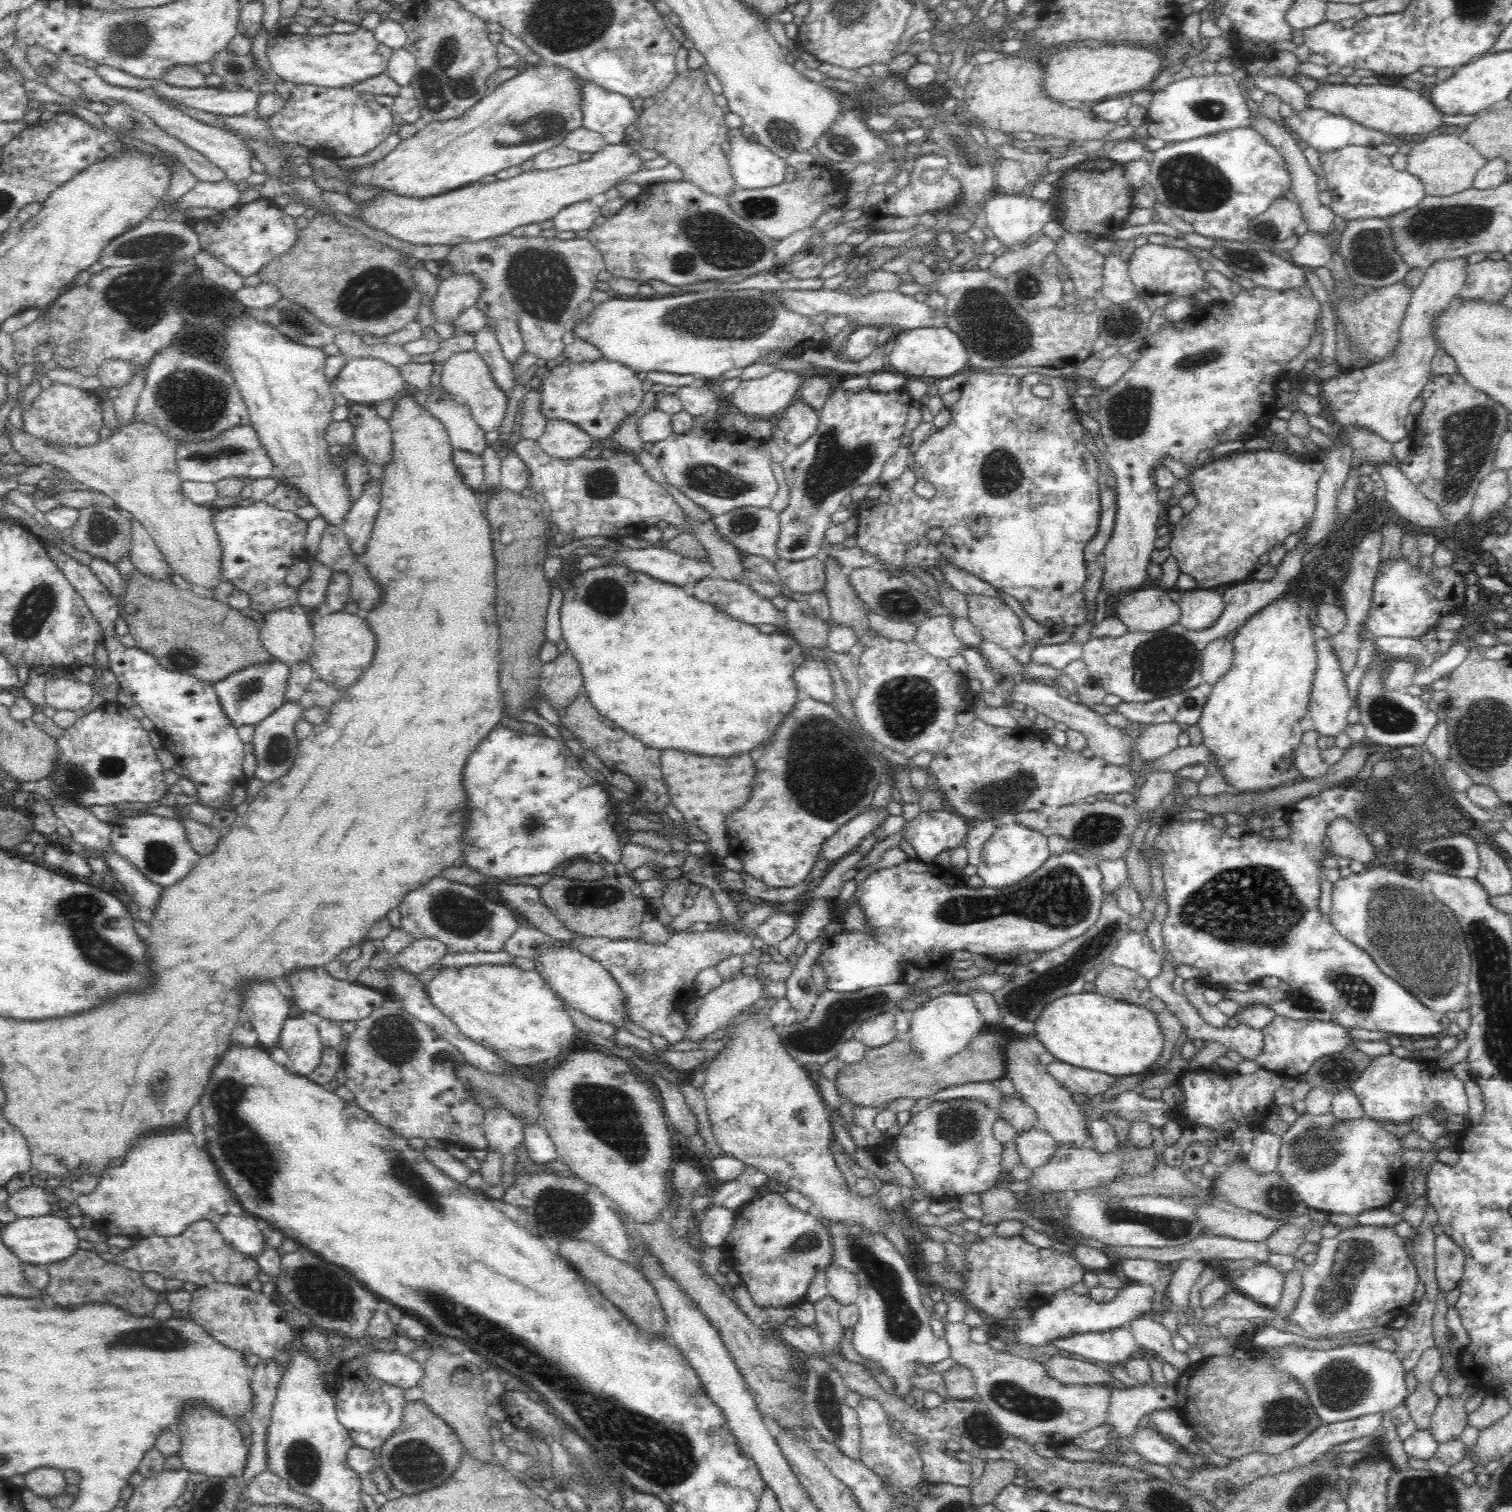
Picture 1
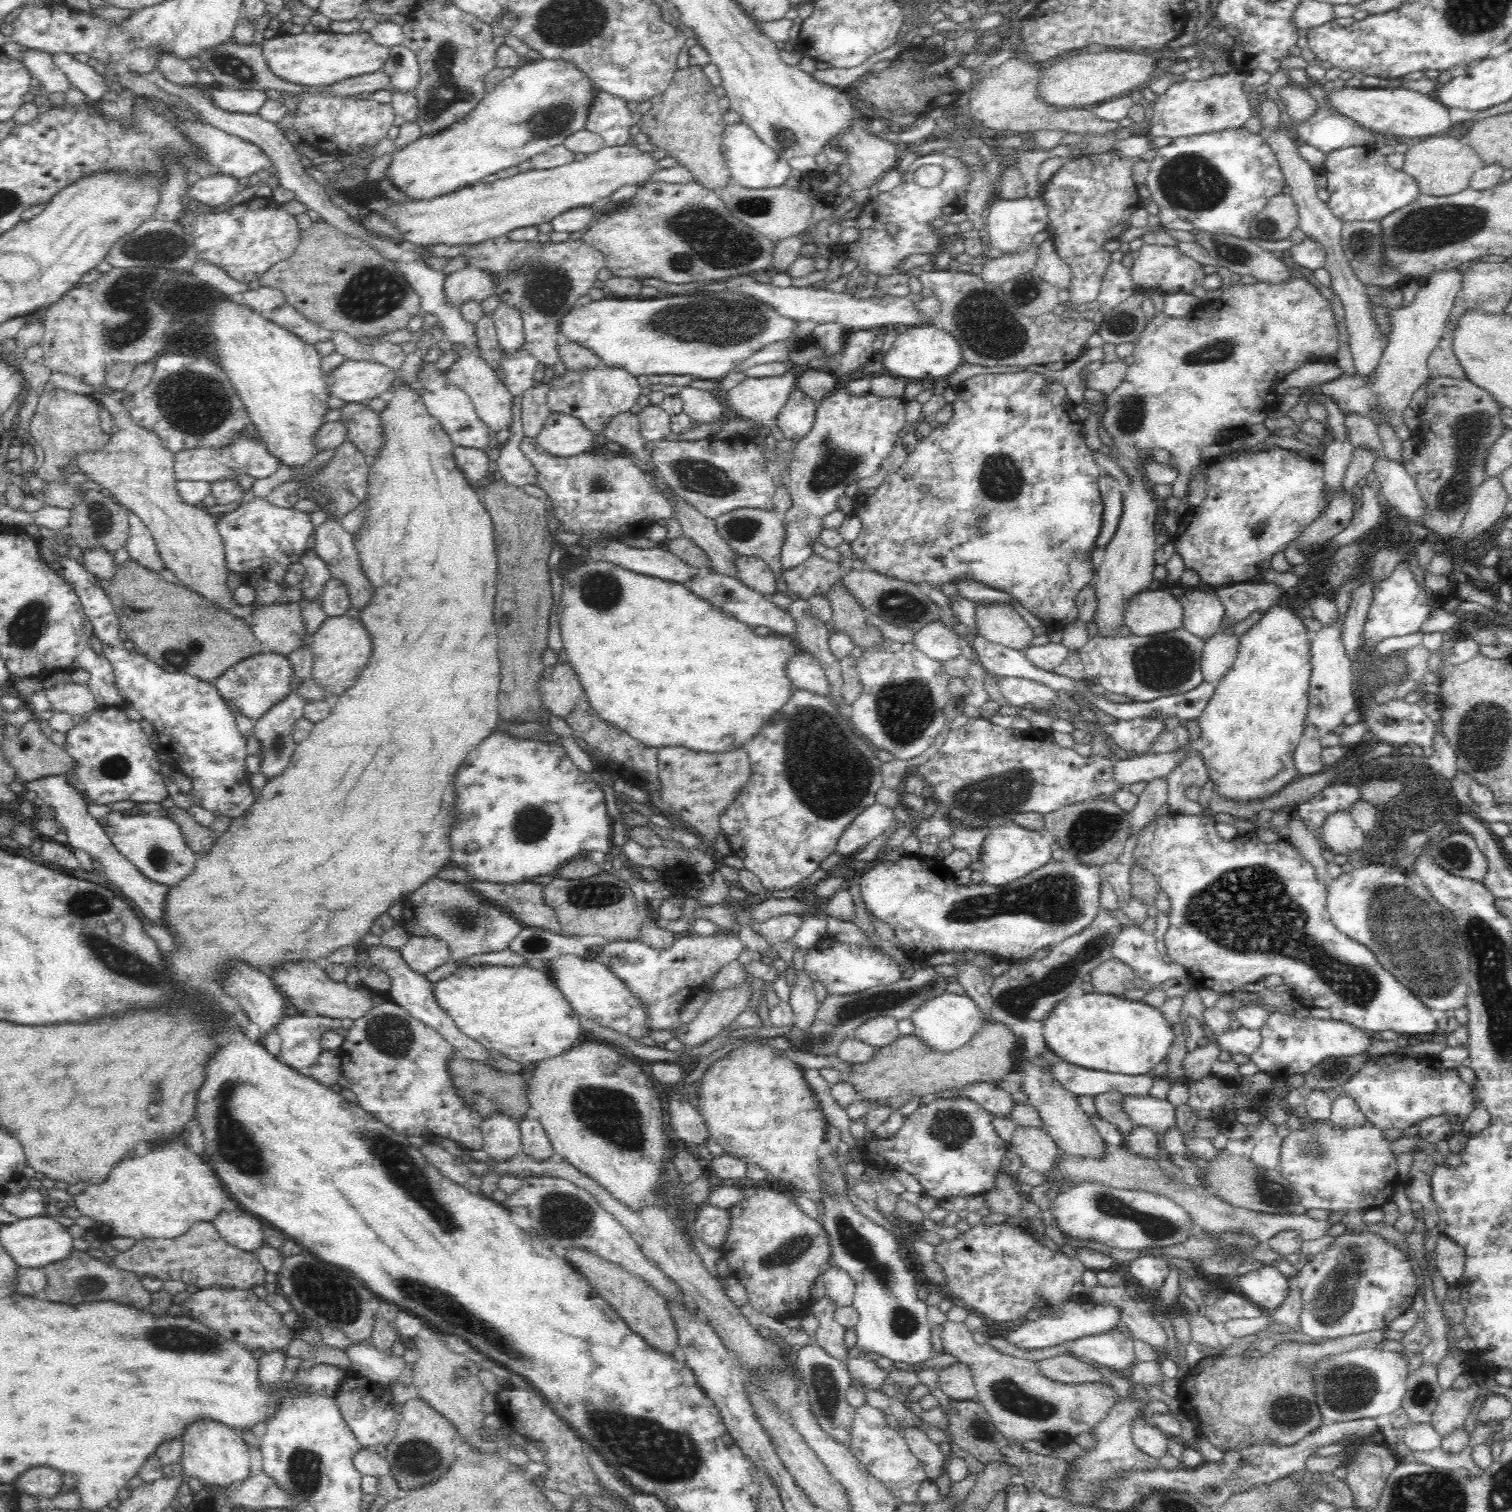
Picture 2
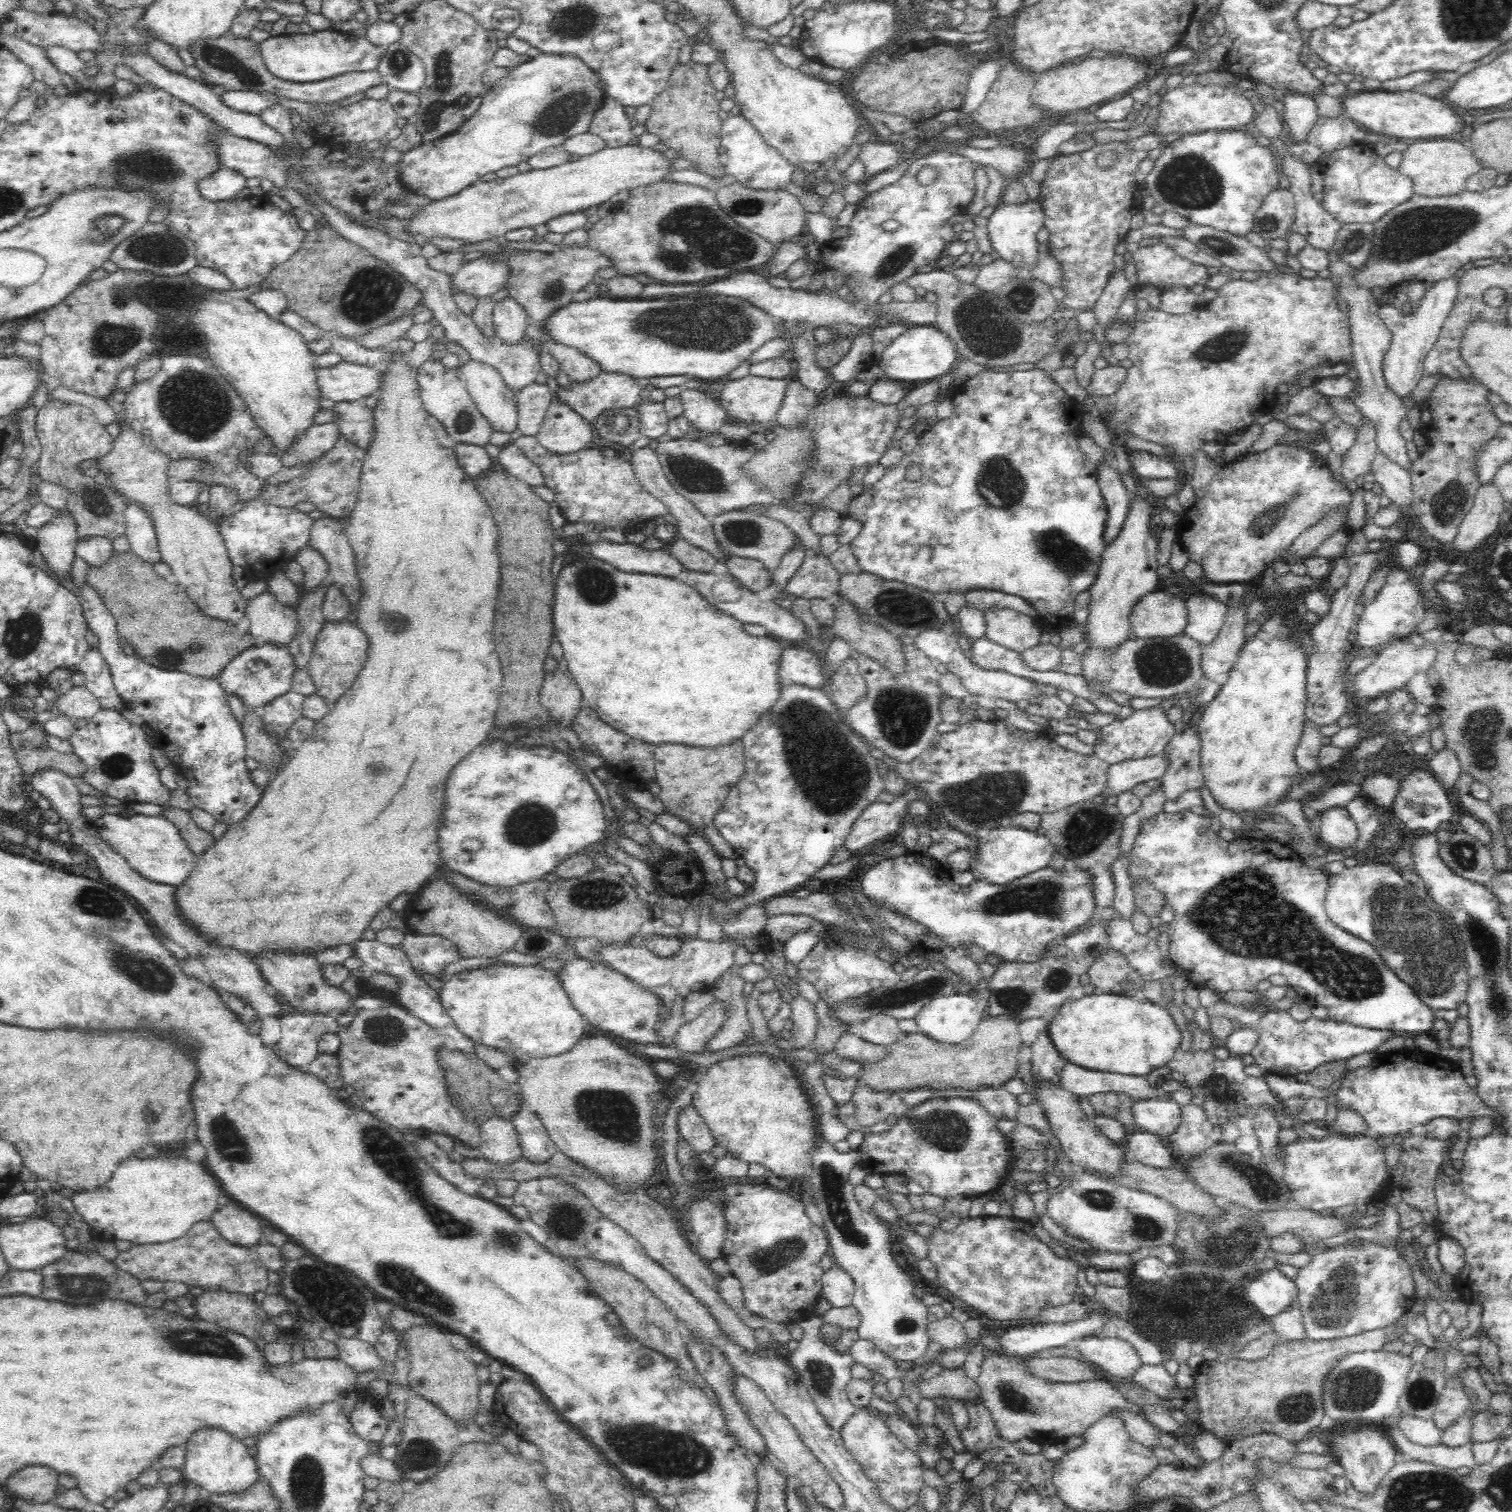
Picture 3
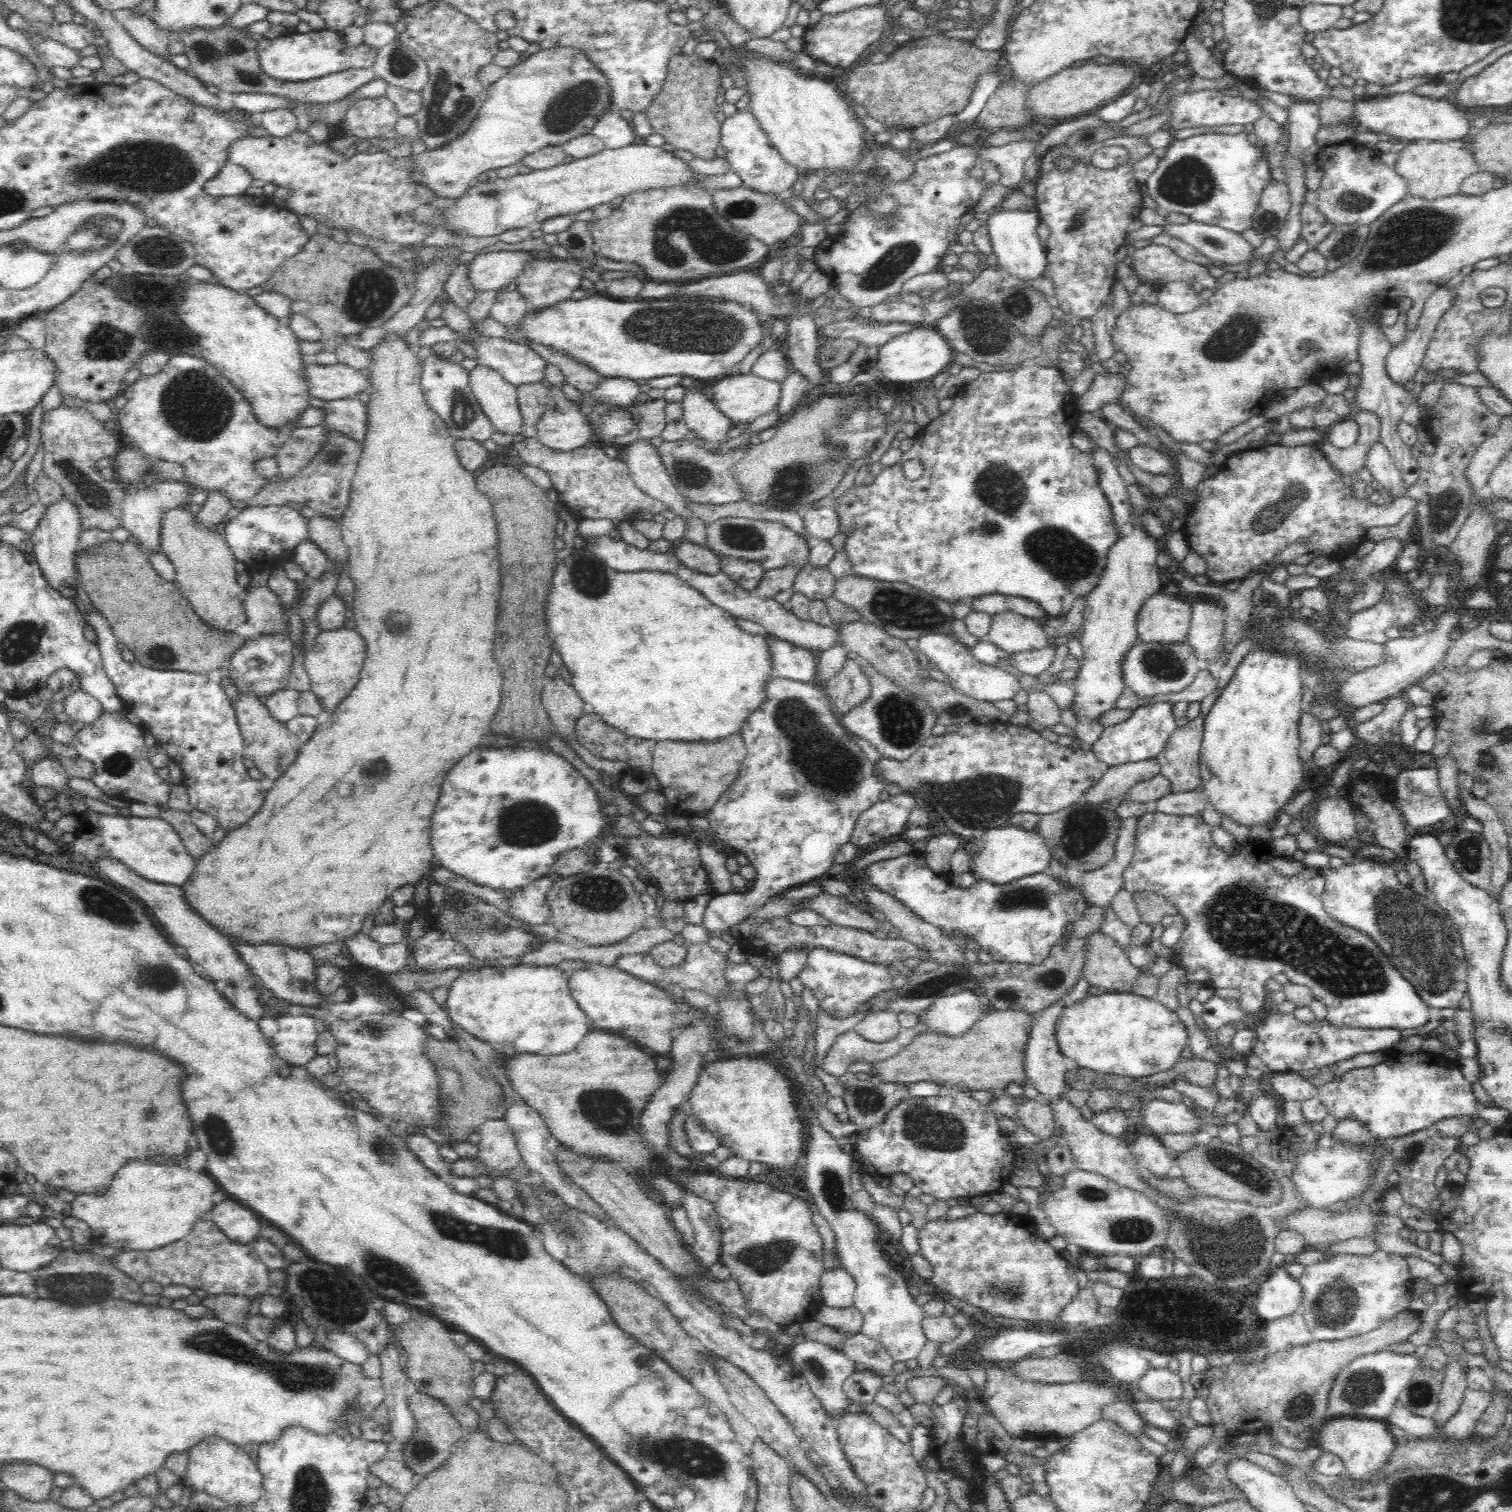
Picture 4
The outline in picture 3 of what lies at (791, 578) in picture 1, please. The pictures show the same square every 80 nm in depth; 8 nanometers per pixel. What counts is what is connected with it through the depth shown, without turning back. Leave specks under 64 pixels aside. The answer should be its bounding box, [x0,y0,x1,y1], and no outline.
[785,555,841,600]

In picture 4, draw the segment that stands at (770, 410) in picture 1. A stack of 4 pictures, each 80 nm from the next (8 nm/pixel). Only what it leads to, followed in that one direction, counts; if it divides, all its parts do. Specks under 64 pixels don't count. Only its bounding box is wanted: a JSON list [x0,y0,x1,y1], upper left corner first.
[710,374,781,423]

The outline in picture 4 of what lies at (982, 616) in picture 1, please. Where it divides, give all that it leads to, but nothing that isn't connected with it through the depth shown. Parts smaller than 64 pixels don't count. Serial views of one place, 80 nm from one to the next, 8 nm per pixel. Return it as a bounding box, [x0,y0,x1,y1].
[987,612,1049,654]

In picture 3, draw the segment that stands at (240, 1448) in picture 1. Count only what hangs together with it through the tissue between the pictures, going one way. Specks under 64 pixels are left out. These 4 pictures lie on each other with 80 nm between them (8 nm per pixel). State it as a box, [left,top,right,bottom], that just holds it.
[182,1430,261,1494]

